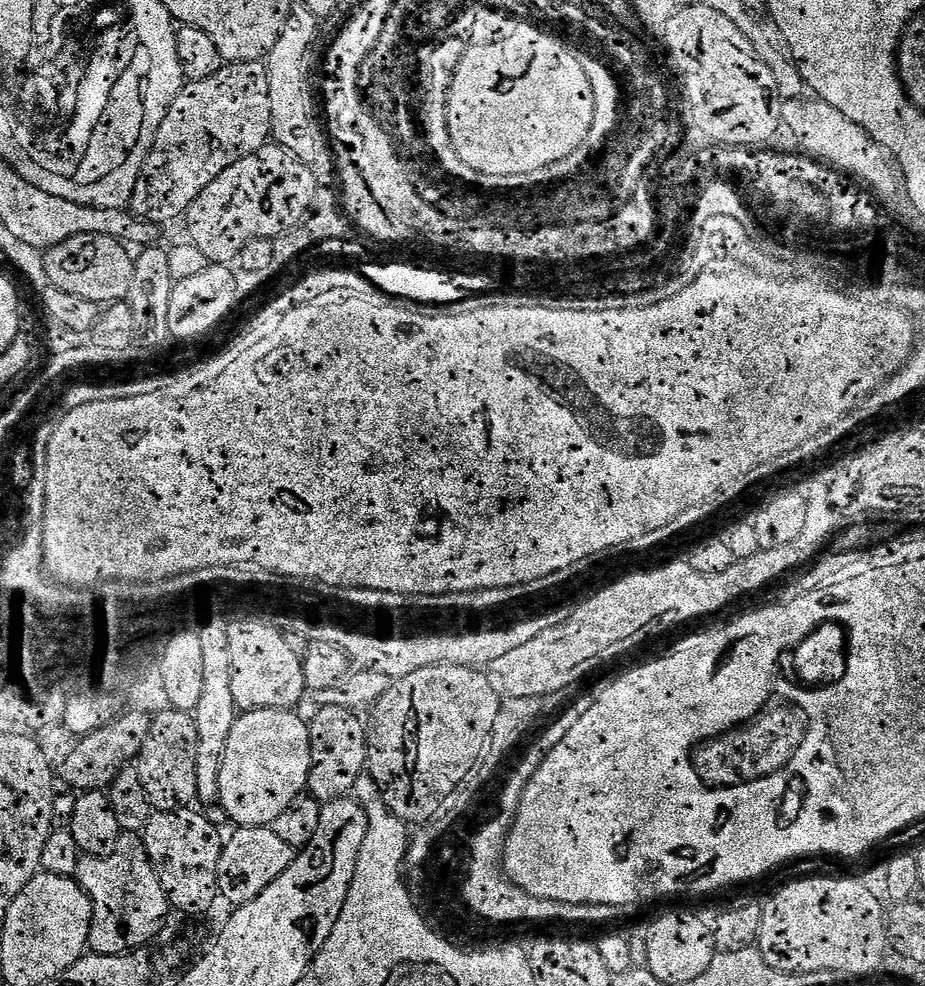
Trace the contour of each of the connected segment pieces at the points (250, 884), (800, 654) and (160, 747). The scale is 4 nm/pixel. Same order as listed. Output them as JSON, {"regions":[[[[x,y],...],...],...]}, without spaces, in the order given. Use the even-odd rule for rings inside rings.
{"regions":[[[[237,827],[235,831],[221,847],[216,886],[223,899],[225,896],[232,906],[239,906],[258,898],[258,894],[262,894],[262,890],[266,890],[266,886],[278,878],[278,874],[285,872],[291,866],[297,849],[286,846],[286,842],[282,842],[282,838],[278,838],[271,827]]],[[[828,616],[828,620],[820,620],[820,624],[812,624],[800,640],[792,640],[792,644],[784,644],[780,648],[780,656],[776,656],[776,676],[788,684],[788,688],[796,688],[796,692],[832,692],[832,688],[840,688],[844,680],[848,680],[848,672],[852,672],[852,628],[840,620],[840,616]]],[[[170,714],[154,727],[138,761],[138,771],[146,794],[150,794],[153,805],[160,810],[184,810],[196,797],[196,779],[199,730],[197,721],[188,714]]]]}

